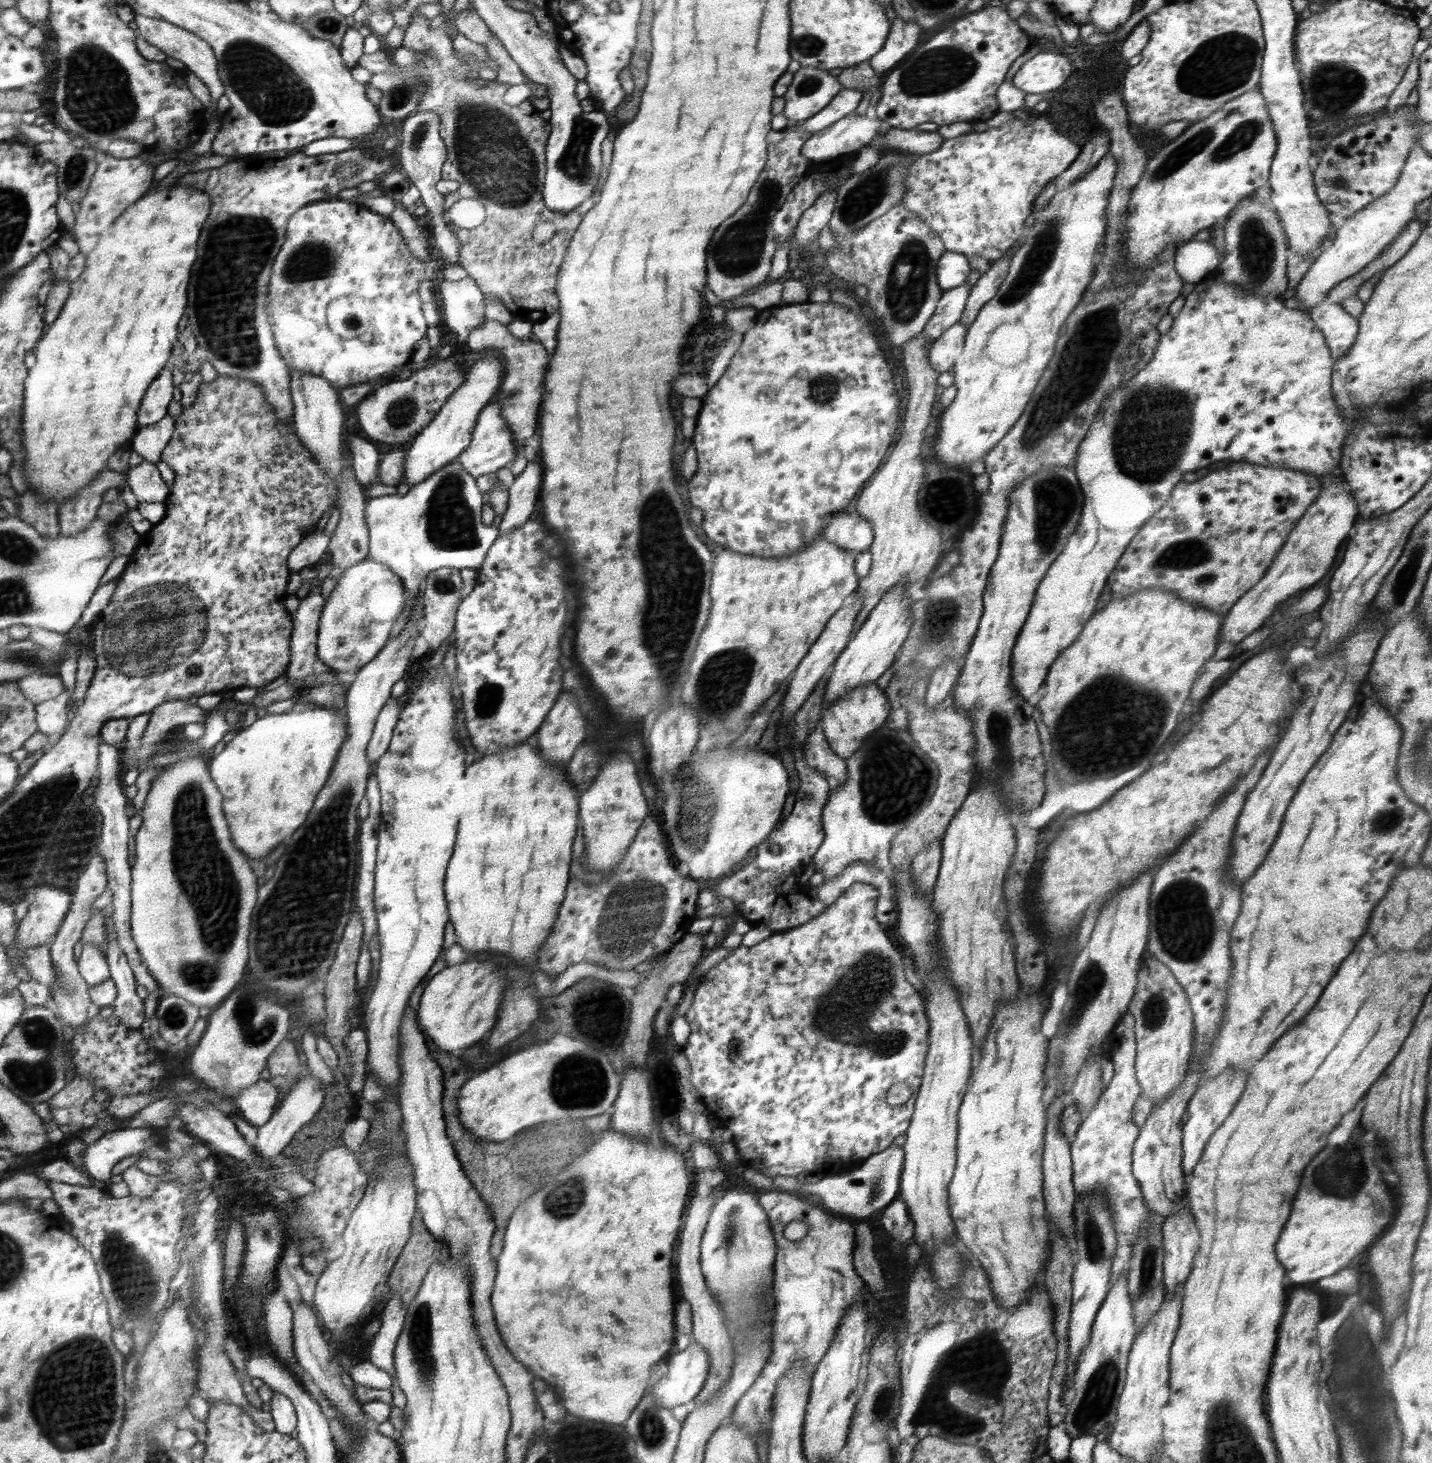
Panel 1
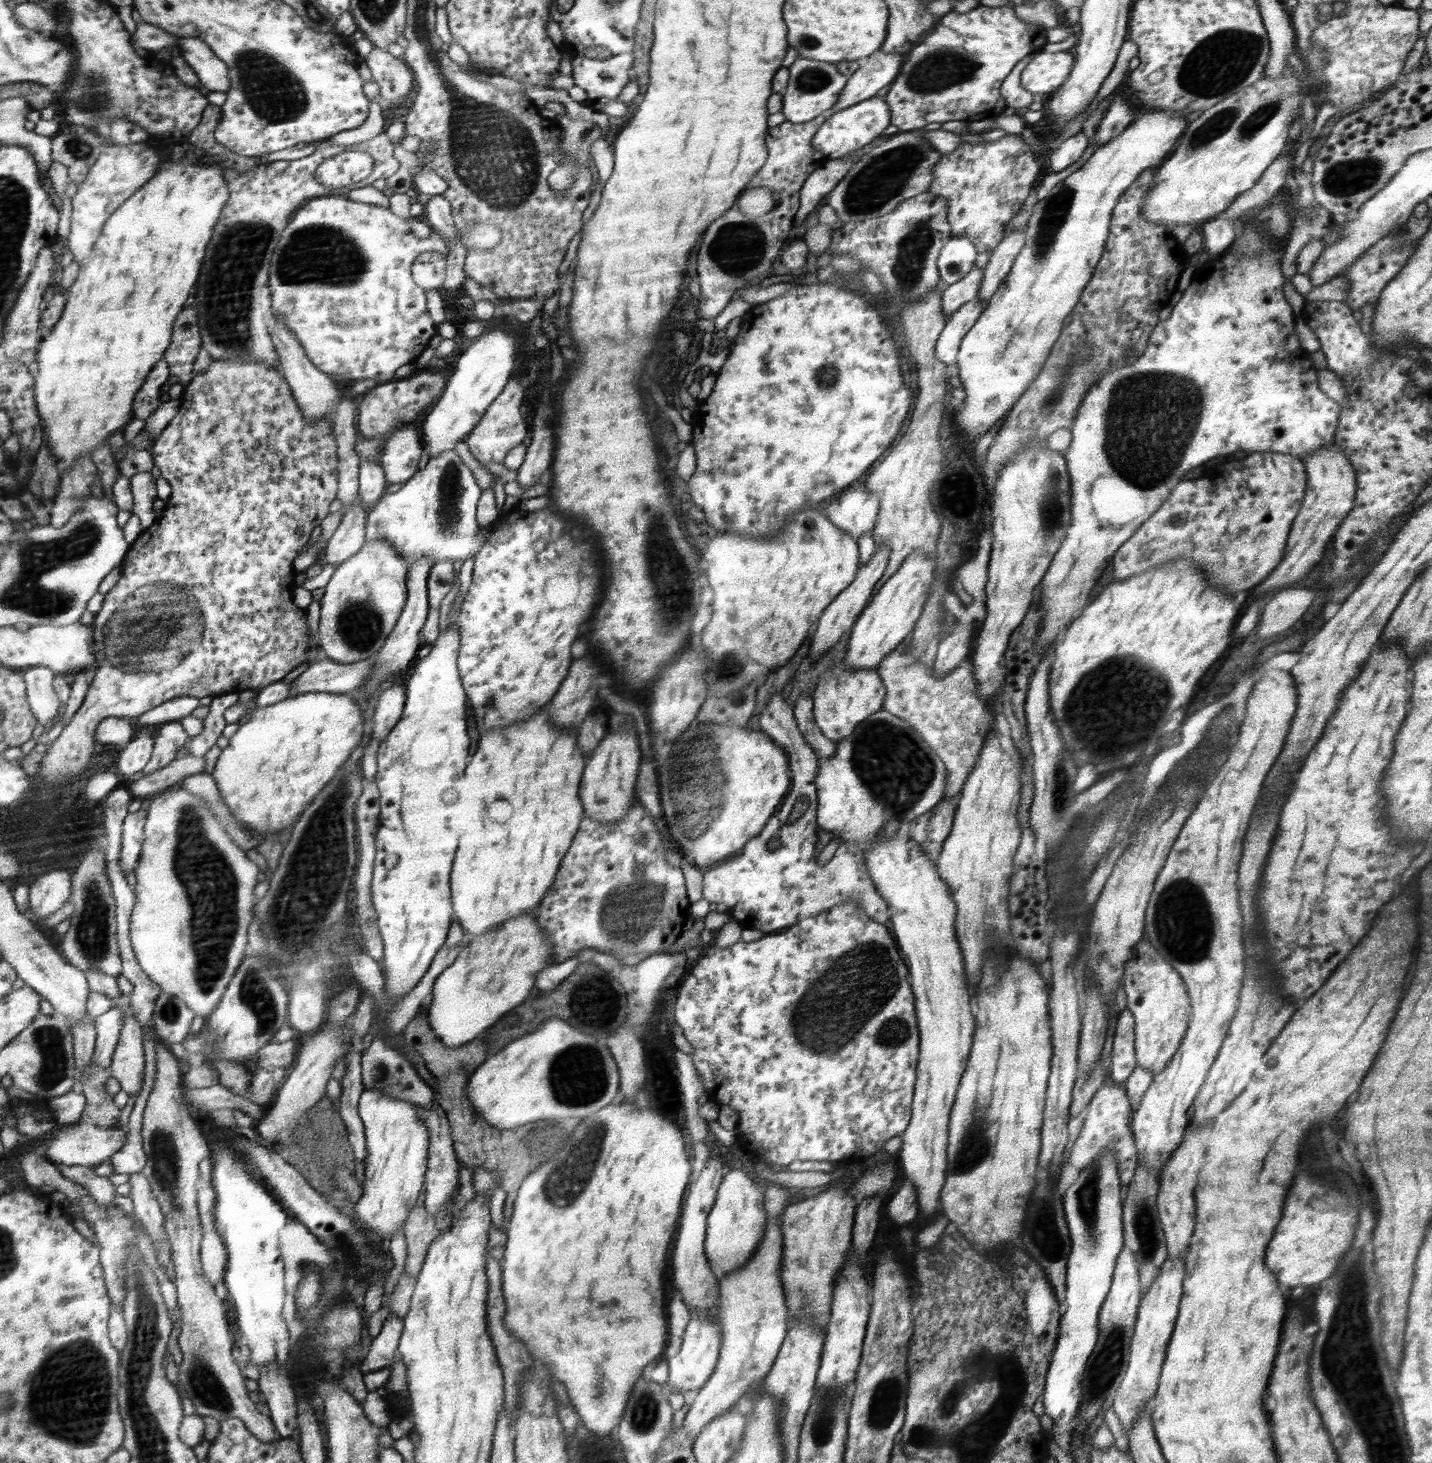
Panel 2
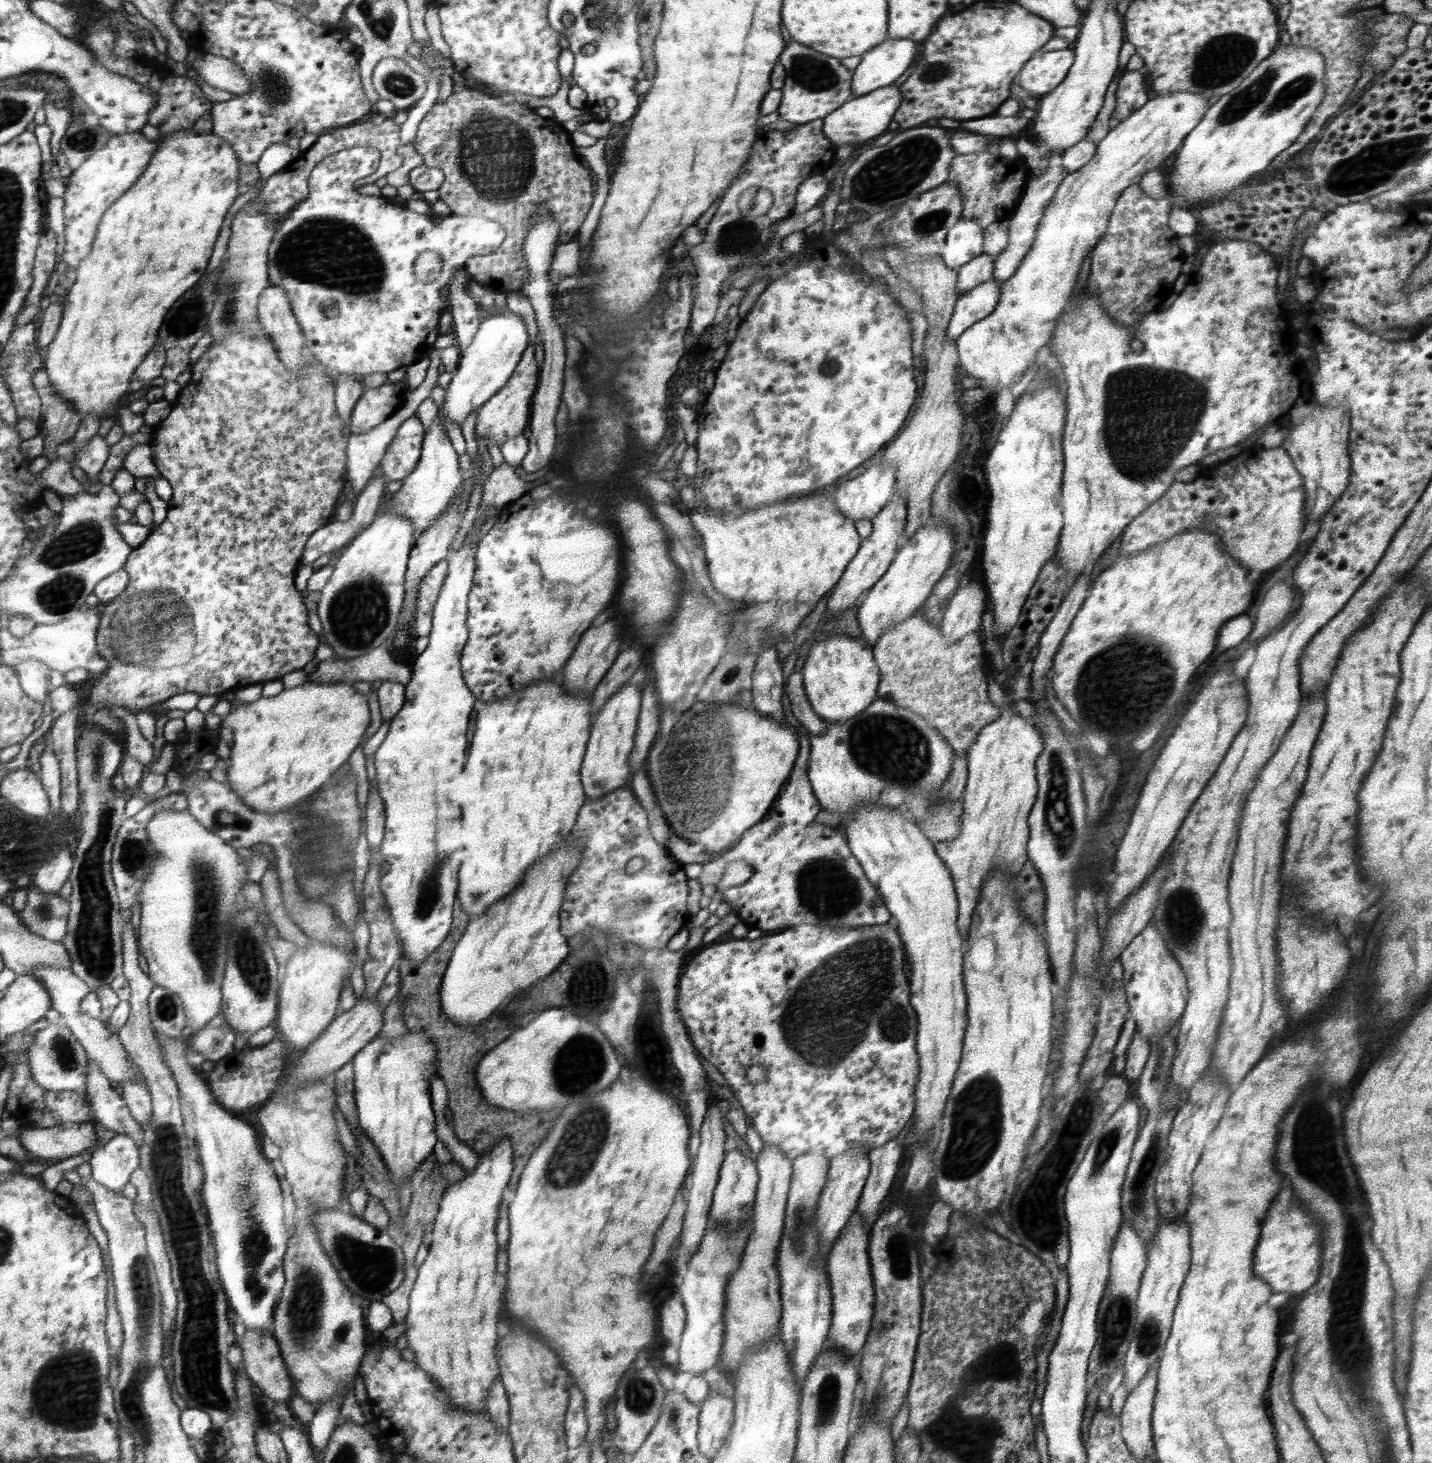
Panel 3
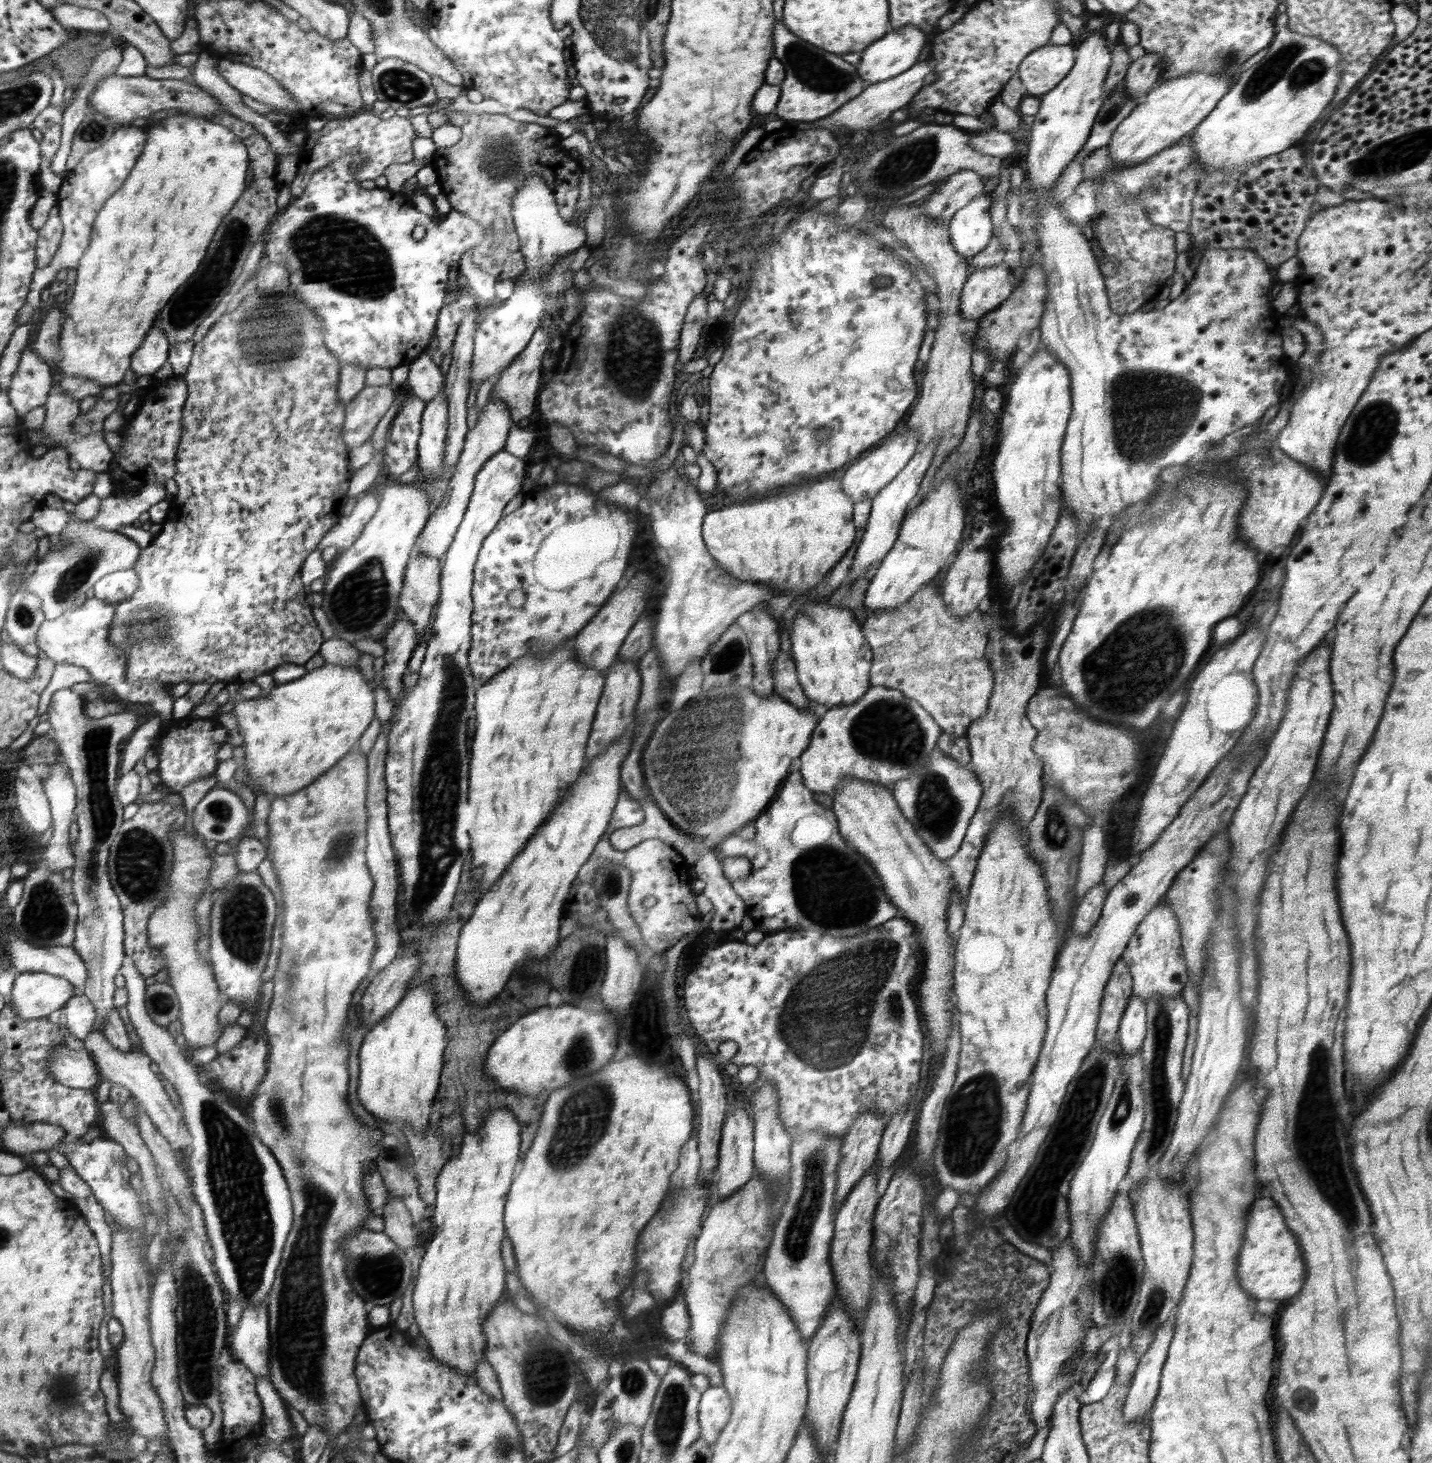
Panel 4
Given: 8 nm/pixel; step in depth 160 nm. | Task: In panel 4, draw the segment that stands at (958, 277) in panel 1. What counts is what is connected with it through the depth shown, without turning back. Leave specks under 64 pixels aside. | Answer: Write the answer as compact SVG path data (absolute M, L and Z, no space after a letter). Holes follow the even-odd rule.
M989 188L954 213L948 229L954 250L960 256L973 257L993 237L990 214L993 202Z

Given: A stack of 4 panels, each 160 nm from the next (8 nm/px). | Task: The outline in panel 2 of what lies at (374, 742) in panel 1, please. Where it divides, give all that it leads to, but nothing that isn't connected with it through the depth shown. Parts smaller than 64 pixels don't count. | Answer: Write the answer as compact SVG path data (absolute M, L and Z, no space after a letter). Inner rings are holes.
M402 682L396 683L392 688L382 692L382 696L379 696L374 716L372 716L374 727L371 738L377 738L381 743L385 736L390 734L390 731L403 713L405 698L406 690L404 690Z

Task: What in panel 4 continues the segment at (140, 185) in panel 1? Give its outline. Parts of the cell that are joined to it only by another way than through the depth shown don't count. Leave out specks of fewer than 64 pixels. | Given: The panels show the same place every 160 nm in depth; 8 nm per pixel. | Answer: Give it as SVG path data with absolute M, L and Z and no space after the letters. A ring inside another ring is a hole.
M134 126L120 128L112 134L110 140L92 152L88 152L74 169L63 176L56 194L63 235L53 259L44 268L34 272L33 285L28 296L28 302L33 307L39 306L40 293L56 281L57 274L62 269L76 269L78 260L82 258L84 250L92 242L92 224L94 224L96 214L100 212L104 202L124 184L124 180L128 178L130 170L134 168L138 156L142 154L144 144L146 144L146 134L140 128L134 128Z

